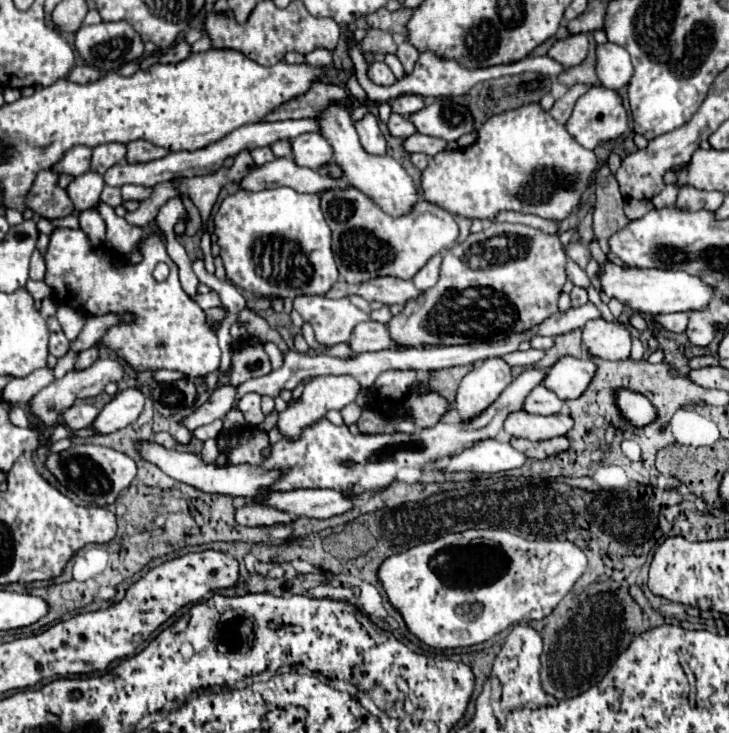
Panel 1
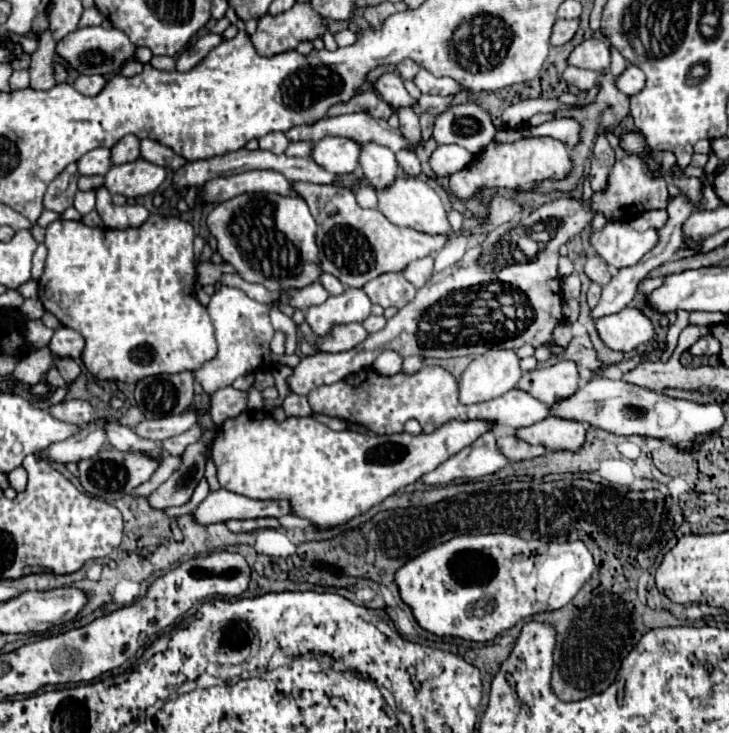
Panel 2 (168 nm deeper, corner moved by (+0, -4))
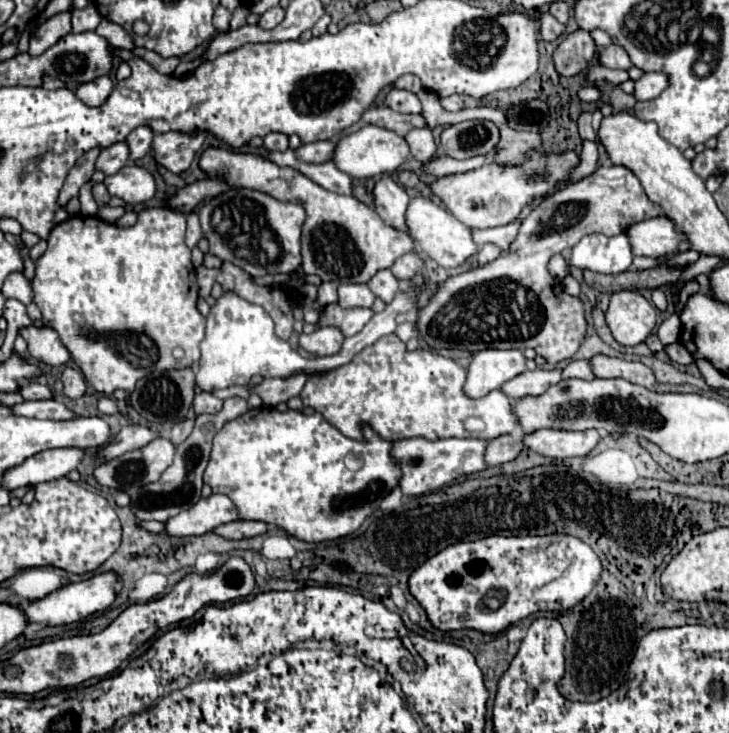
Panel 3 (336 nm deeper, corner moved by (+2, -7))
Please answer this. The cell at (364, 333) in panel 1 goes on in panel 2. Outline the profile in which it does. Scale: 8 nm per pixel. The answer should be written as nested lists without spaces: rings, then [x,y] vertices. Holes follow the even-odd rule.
[[[342,324],[332,328],[332,332],[324,338],[316,338],[314,346],[320,352],[346,352],[356,348],[356,344],[360,344],[360,340],[364,340],[364,336],[368,336],[368,332],[364,330],[362,324]]]

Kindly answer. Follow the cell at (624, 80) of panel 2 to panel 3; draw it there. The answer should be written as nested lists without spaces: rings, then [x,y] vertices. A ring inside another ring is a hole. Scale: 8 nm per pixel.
[[[644,73],[644,77],[640,77],[636,81],[636,99],[638,101],[648,101],[648,99],[656,99],[666,87],[670,85],[668,75],[662,73]]]

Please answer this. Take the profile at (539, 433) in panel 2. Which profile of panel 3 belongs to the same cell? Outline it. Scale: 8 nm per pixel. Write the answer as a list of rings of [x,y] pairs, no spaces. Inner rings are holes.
[[[540,429],[524,437],[524,445],[534,453],[540,453],[550,459],[564,457],[584,457],[600,441],[596,429],[588,431],[558,431],[558,429]]]

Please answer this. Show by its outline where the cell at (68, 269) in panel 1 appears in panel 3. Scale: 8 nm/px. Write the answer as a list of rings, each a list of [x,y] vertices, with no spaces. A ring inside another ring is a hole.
[[[144,209],[142,213],[138,213],[136,225],[128,227],[128,229],[122,229],[118,225],[110,225],[110,223],[102,221],[100,217],[72,217],[72,219],[66,219],[64,223],[58,223],[50,231],[48,249],[36,261],[36,275],[32,279],[34,303],[42,311],[44,325],[52,327],[60,335],[60,341],[70,351],[74,363],[82,369],[82,373],[86,377],[86,383],[90,387],[94,387],[98,393],[112,395],[116,389],[124,389],[124,391],[130,393],[130,391],[134,391],[136,381],[142,379],[148,373],[148,369],[158,369],[158,371],[184,369],[184,367],[192,367],[200,359],[200,341],[204,339],[206,319],[196,309],[198,285],[196,285],[194,265],[190,261],[190,249],[184,243],[184,233],[186,233],[186,217],[182,213],[170,211],[170,209]]]

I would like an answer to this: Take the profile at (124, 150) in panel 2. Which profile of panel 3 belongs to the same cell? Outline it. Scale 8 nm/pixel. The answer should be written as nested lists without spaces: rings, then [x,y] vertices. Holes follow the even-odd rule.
[[[138,127],[128,135],[126,143],[130,145],[130,159],[132,161],[144,157],[150,151],[152,137],[154,137],[154,131],[150,131],[150,127]]]

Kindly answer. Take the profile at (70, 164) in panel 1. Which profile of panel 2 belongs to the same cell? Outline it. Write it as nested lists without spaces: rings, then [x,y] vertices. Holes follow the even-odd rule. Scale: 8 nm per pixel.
[[[96,148],[88,154],[84,154],[80,160],[78,160],[78,172],[82,176],[102,176],[108,172],[110,168],[110,150],[108,148]]]

